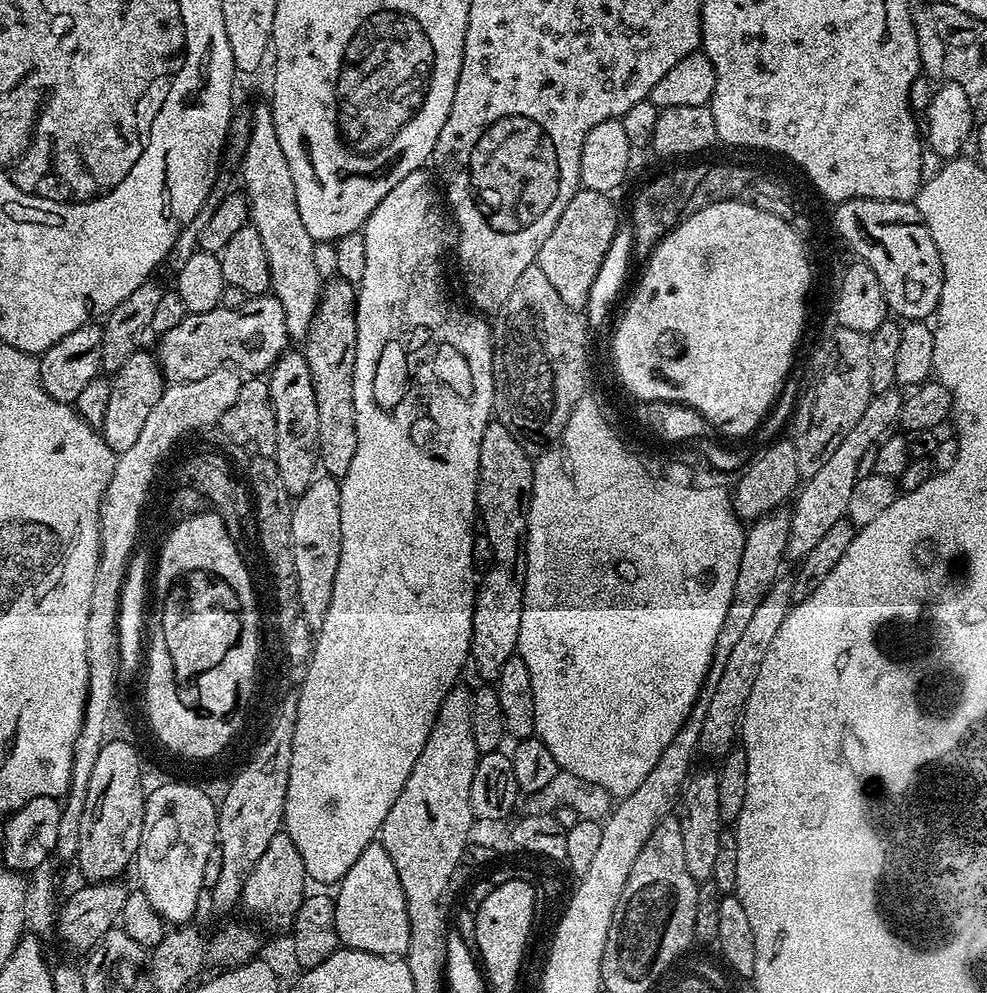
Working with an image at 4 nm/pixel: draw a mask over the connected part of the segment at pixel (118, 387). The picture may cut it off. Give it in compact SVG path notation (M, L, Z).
M147 350L135 352L126 358L124 365L111 377L112 389L108 392L108 401L104 404L104 440L112 447L113 452L119 454L130 450L138 434L142 434L142 426L146 417L154 406L158 406L158 398L162 398L166 381L160 372L160 362L155 355Z

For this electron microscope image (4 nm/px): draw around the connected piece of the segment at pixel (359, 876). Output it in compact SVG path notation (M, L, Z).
M368 844L366 850L358 854L358 862L354 862L354 866L350 866L350 870L339 880L339 888L340 893L334 896L334 922L341 945L379 956L403 957L410 946L410 918L406 914L406 898L402 894L402 882L398 882L398 870L394 870L394 862L390 862L390 854L386 854L383 844Z

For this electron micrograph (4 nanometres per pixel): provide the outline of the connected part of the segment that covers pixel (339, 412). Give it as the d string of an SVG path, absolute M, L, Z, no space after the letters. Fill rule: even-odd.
M333 278L323 281L312 325L302 341L302 351L310 366L310 378L314 382L314 402L318 402L318 464L327 475L337 478L343 478L346 470L350 470L350 462L354 462L354 450L358 450L358 430L354 414L354 358L358 346L356 293L354 285L345 280Z

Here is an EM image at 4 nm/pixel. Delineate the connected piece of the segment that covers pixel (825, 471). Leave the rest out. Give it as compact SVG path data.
M899 391L877 392L866 406L862 418L854 422L854 427L842 443L835 448L834 454L821 468L818 474L807 477L802 487L795 493L796 506L790 510L790 538L788 539L787 559L799 562L804 559L810 550L816 545L834 522L845 519L848 515L848 503L850 502L850 490L854 490L856 481L860 479L858 474L858 462L862 462L862 454L866 450L875 448L884 439L891 424L895 425L900 419L900 411L904 405L904 396Z

